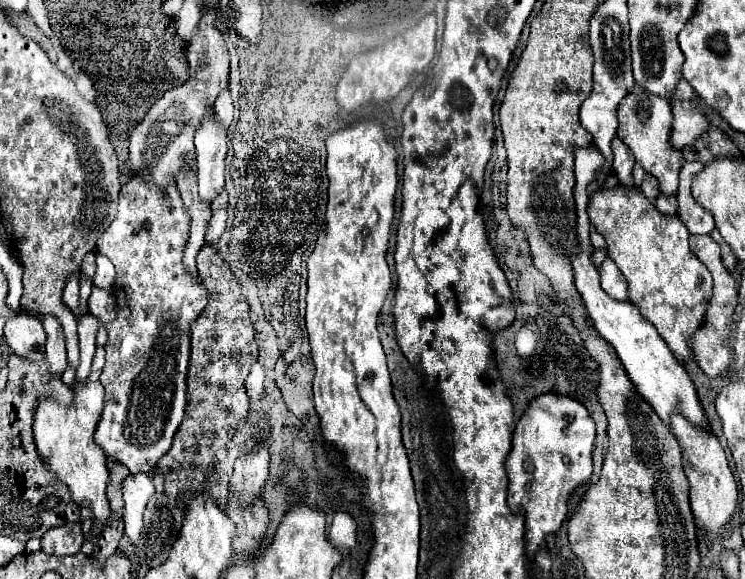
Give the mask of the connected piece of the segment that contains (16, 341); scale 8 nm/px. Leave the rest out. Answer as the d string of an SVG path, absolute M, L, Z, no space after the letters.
M17 313L5 323L5 341L9 349L25 359L45 357L45 331L39 319L27 313Z

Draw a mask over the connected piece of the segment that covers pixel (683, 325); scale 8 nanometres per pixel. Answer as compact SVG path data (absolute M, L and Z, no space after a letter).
M623 185L595 191L589 199L587 213L591 225L607 241L607 255L629 283L629 301L657 327L679 361L691 357L687 339L701 327L711 299L713 279L709 269L691 253L685 223L677 215L663 213L661 217L655 203L641 189L625 189Z

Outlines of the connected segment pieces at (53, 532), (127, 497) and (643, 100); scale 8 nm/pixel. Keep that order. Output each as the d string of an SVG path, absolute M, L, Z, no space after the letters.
M67 523L49 529L43 539L43 551L47 555L77 555L83 545L81 523Z
M127 475L123 481L123 521L131 541L137 541L143 532L143 511L153 491L155 487L147 475Z
M633 89L623 97L617 109L617 119L619 119L617 135L631 149L631 153L635 155L635 161L645 169L645 173L659 179L661 193L675 195L679 187L681 151L669 147L669 131L673 121L669 99L657 97L655 93L649 93L647 89Z

